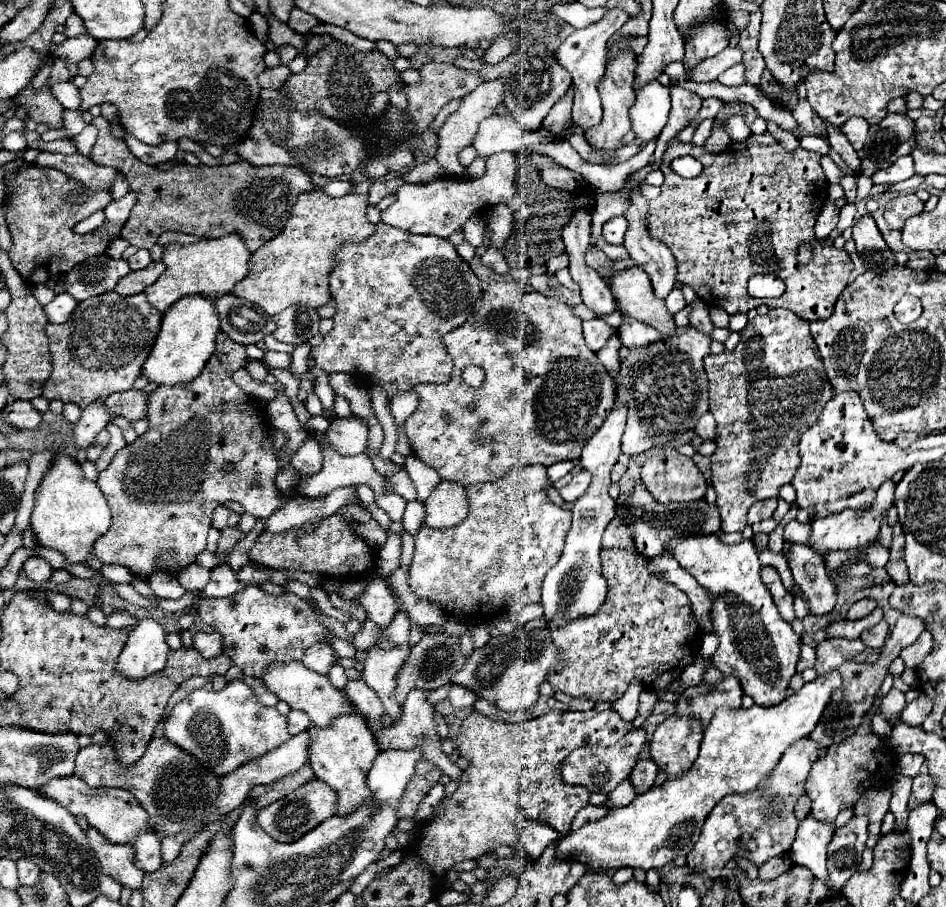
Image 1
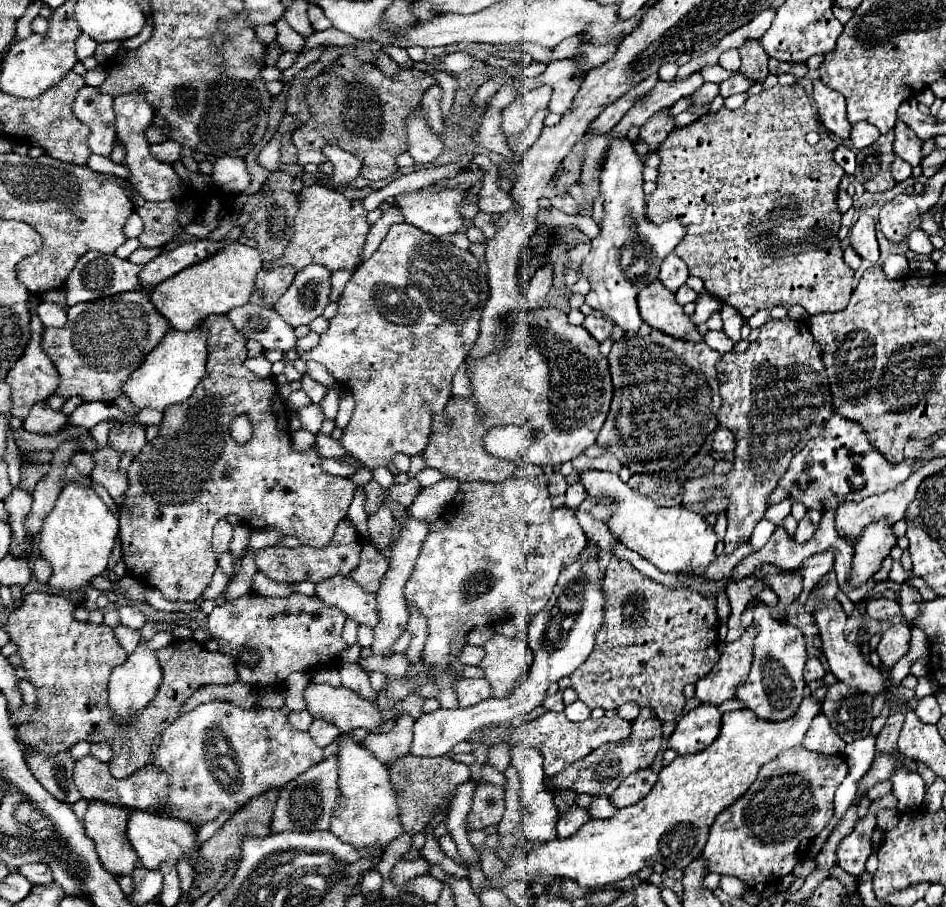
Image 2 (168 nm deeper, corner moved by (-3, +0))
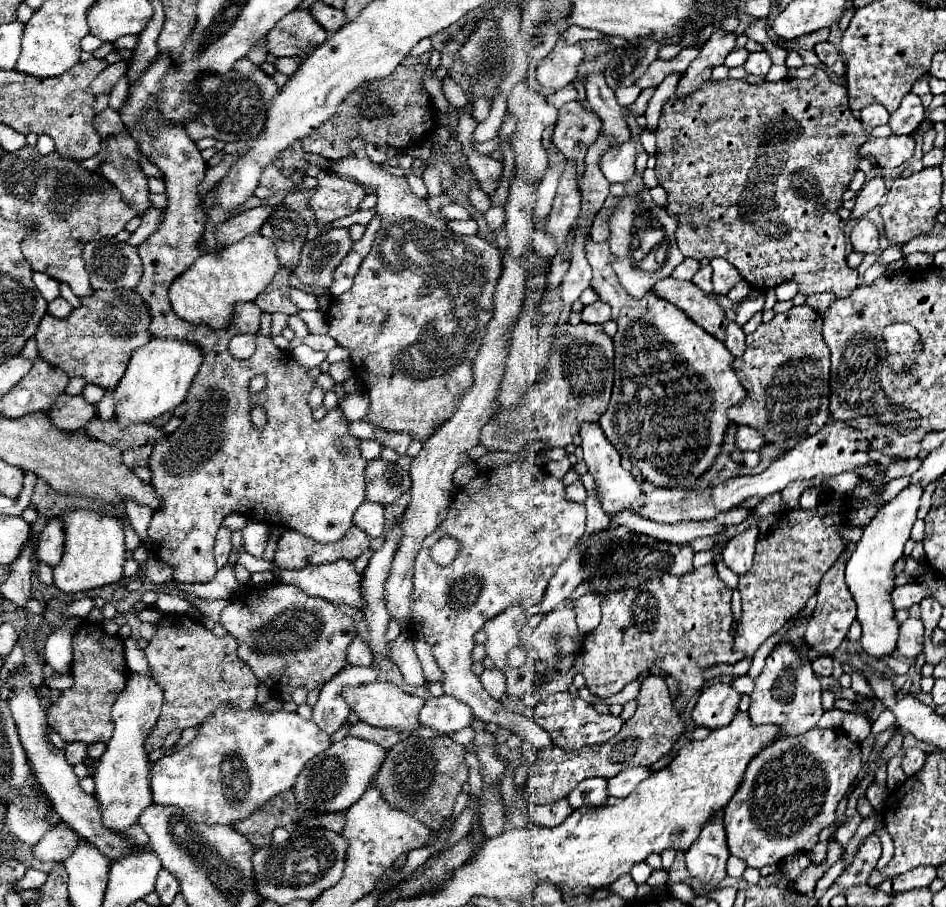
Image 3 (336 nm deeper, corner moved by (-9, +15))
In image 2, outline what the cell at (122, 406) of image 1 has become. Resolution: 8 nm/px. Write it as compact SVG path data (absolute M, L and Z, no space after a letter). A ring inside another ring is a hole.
M125 423L121 425L119 433L109 435L109 447L115 447L115 451L119 451L121 455L137 457L145 443L145 427L137 423Z

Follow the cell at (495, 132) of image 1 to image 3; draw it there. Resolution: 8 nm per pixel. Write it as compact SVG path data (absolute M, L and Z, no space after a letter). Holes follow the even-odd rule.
M557 44L551 54L537 66L537 92L553 92L571 84L577 76L577 66L581 60L581 44Z

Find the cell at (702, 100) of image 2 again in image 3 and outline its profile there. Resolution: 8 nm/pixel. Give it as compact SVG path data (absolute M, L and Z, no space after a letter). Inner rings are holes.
M737 48L731 52L729 58L725 58L725 66L727 68L735 68L735 66L741 66L745 62L745 56L747 56L747 50L745 48Z

